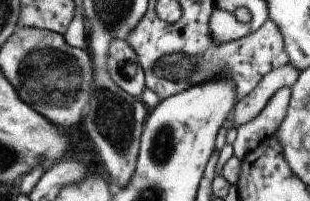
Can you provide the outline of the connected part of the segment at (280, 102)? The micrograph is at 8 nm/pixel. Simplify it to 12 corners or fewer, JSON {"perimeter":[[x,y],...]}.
{"perimeter":[[290,89],[274,91],[266,107],[234,129],[234,157],[244,159],[276,133]]}

